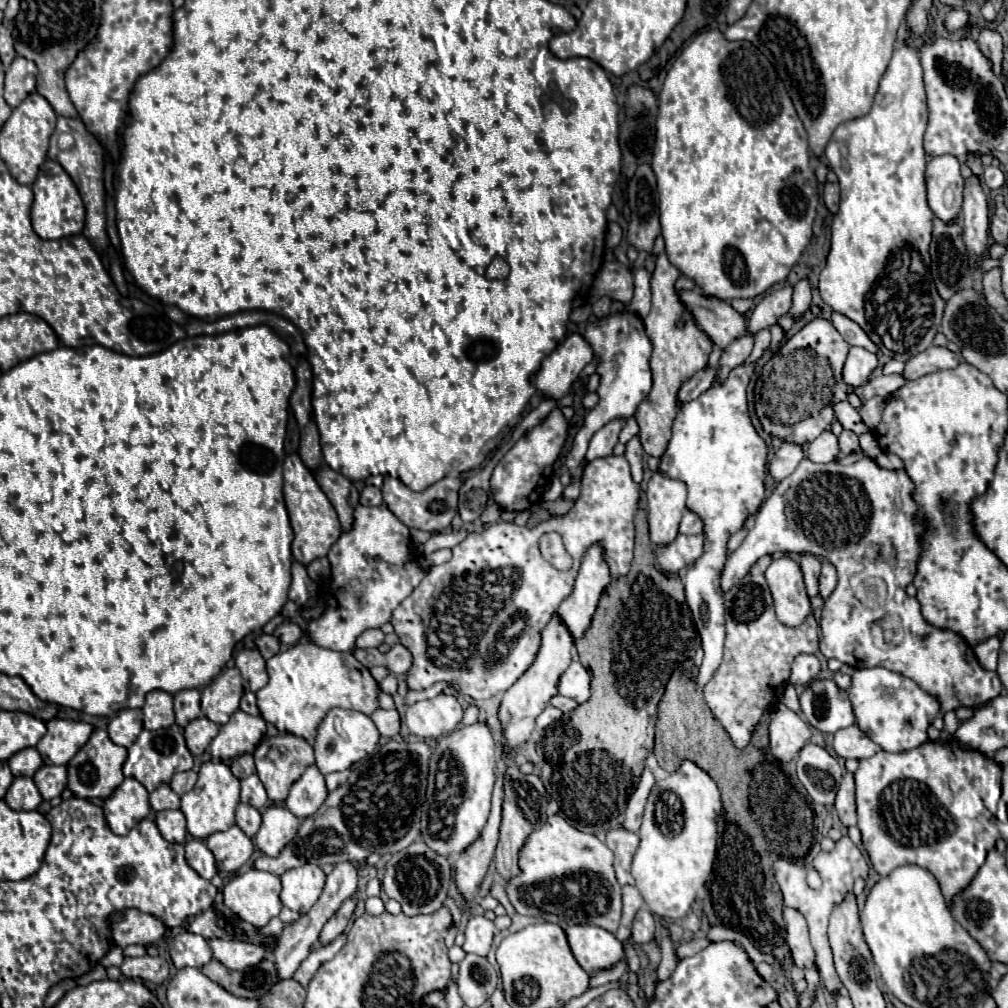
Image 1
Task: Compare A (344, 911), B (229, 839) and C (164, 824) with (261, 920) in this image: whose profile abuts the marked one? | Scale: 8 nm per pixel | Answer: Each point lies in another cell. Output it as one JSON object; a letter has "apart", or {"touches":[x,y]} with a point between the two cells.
{"A":"apart","B":{"touches":[237,872]},"C":"apart"}

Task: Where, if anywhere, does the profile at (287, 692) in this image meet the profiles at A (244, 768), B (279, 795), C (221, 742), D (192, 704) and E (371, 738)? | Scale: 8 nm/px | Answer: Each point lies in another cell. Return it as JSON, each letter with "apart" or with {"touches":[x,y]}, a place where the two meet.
{"A":"apart","B":{"touches":[296,735]},"C":{"touches":[262,717]},"D":"apart","E":{"touches":[342,708]}}

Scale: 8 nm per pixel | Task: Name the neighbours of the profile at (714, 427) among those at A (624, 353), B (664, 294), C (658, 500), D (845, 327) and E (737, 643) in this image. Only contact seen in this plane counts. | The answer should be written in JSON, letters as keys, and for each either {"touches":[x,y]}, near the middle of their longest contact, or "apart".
{"A":"apart","B":{"touches":[671,430]},"C":{"touches":[678,480]},"D":"apart","E":{"touches":[723,642]}}

